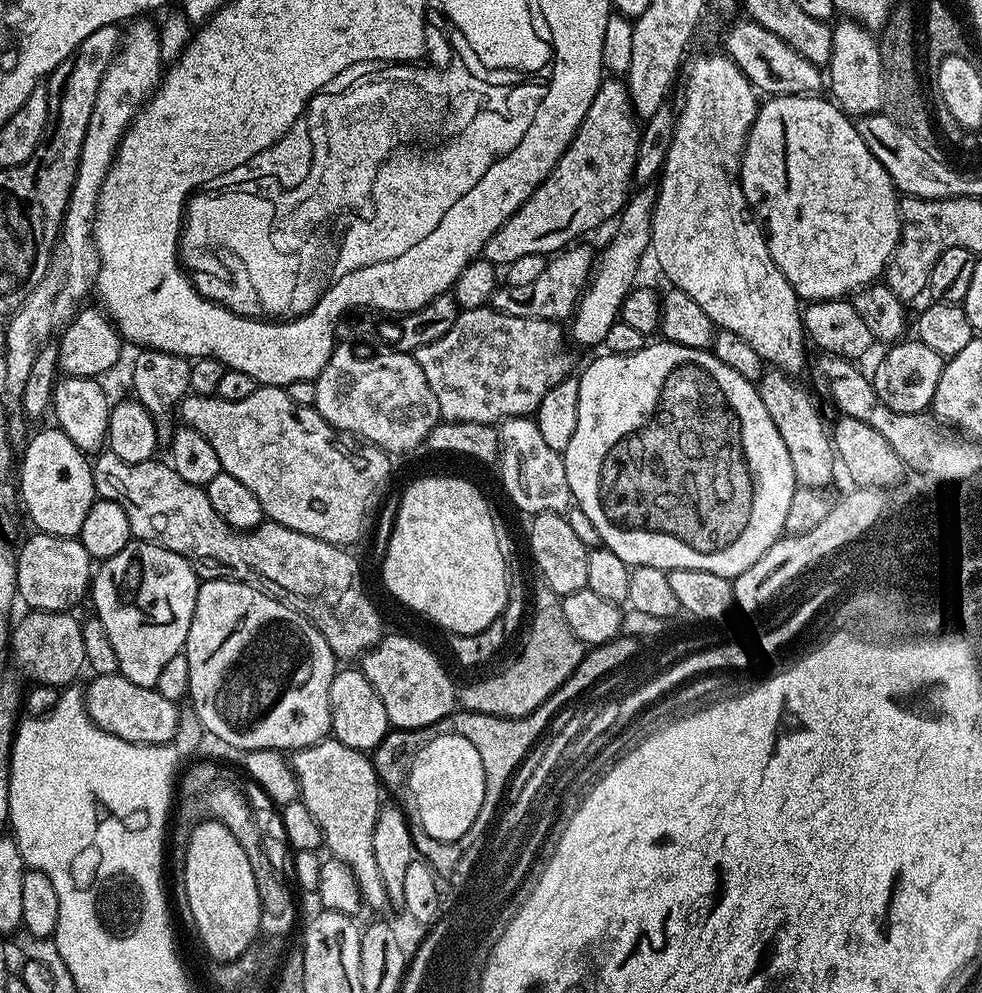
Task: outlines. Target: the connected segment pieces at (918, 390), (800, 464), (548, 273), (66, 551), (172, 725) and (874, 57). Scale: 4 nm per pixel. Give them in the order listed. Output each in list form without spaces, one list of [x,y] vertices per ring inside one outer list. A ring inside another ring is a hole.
[[[915,338],[897,342],[887,349],[888,352],[876,364],[876,373],[870,379],[877,398],[890,410],[902,414],[923,412],[933,407],[937,397],[938,382],[944,373],[945,357],[939,356],[930,346]]]
[[[765,371],[758,381],[762,406],[766,406],[766,414],[770,414],[778,434],[782,434],[782,442],[786,442],[797,485],[801,488],[827,489],[831,485],[832,475],[838,472],[836,449],[832,446],[832,437],[826,424],[824,428],[819,406],[802,385],[792,380],[795,379],[787,372]]]
[[[569,246],[549,259],[546,270],[534,282],[526,286],[500,286],[493,293],[490,307],[495,312],[506,312],[509,316],[521,316],[531,320],[564,322],[576,311],[576,302],[584,291],[593,271],[594,252],[588,248]]]
[[[36,532],[16,553],[16,594],[37,612],[66,612],[87,597],[94,575],[92,555],[79,538]]]
[[[119,674],[93,675],[91,679],[88,688],[83,689],[84,709],[99,728],[131,744],[173,743],[181,713],[177,701],[162,698],[155,688],[134,686],[134,682]]]
[[[844,18],[841,21],[832,28],[832,56],[826,65],[826,84],[832,87],[831,99],[849,117],[875,116],[884,104],[883,64],[877,37],[855,20]]]

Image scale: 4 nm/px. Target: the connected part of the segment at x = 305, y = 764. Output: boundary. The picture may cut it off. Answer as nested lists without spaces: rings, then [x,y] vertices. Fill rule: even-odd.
[[[325,738],[319,744],[312,744],[308,748],[295,749],[291,756],[290,767],[296,774],[299,799],[320,828],[323,847],[328,847],[332,851],[329,853],[352,871],[360,884],[360,895],[367,907],[368,904],[372,908],[385,907],[388,904],[386,886],[382,886],[382,874],[378,871],[378,861],[374,859],[374,830],[382,807],[382,785],[376,779],[371,759],[365,753],[354,750],[334,738]]]

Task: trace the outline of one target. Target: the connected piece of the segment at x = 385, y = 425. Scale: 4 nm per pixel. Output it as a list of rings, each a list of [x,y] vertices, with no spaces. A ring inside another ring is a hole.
[[[376,350],[372,354],[376,360],[361,360],[357,351],[352,356],[330,357],[328,361],[332,363],[332,368],[324,368],[315,379],[314,407],[341,434],[351,434],[361,441],[376,444],[389,454],[408,452],[419,444],[423,445],[432,429],[441,423],[438,398],[434,398],[426,382],[426,374],[422,374],[415,355],[395,350]]]

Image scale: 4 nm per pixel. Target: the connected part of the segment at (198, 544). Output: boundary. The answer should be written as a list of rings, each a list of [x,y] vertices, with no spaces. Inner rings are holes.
[[[104,450],[95,457],[92,464],[97,497],[118,502],[118,506],[126,510],[126,518],[130,518],[130,530],[137,541],[157,544],[186,558],[192,563],[192,569],[201,581],[237,580],[265,592],[278,602],[287,604],[300,616],[312,622],[322,634],[322,638],[326,638],[332,653],[341,661],[355,661],[370,651],[375,644],[380,643],[386,629],[380,621],[379,610],[372,605],[372,600],[364,589],[360,564],[348,553],[351,551],[347,547],[322,542],[318,538],[310,538],[310,534],[298,534],[298,530],[290,530],[286,526],[271,522],[261,522],[257,528],[247,530],[232,528],[216,513],[214,506],[210,506],[210,498],[204,488],[194,486],[190,482],[182,482],[182,478],[178,478],[171,464],[159,464],[158,461],[159,459],[153,458],[131,464],[122,462],[122,458]]]

